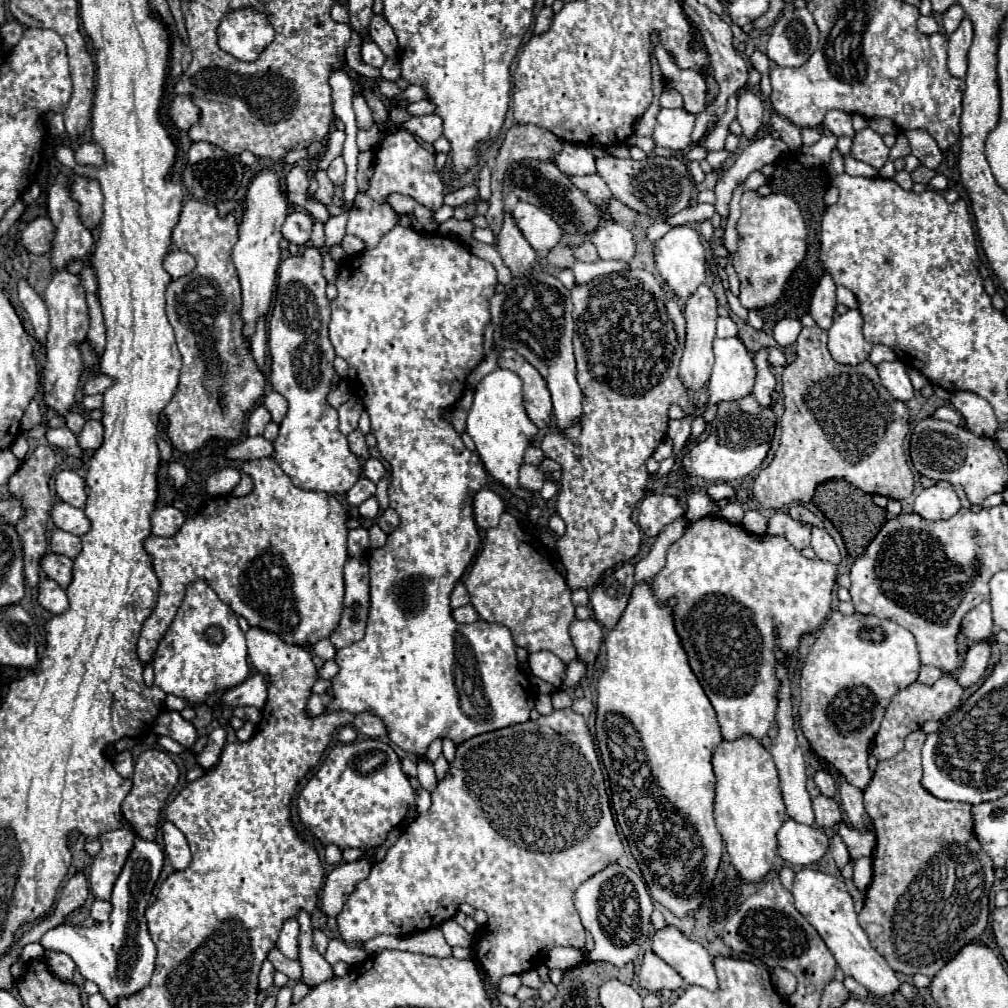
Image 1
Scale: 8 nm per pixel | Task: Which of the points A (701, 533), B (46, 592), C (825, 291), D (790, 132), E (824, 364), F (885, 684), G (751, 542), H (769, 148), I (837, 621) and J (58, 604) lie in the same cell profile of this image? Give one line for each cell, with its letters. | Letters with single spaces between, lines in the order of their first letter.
A G
B J
C
D
E
F I
H

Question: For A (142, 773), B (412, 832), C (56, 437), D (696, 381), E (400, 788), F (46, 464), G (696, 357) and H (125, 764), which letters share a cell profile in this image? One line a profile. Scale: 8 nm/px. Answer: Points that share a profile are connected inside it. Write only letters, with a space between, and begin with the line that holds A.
A
B
C
D G
E
F
H

